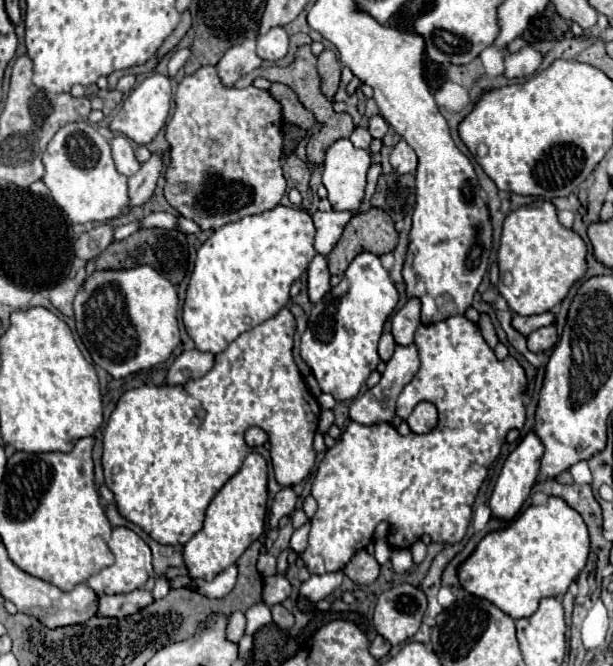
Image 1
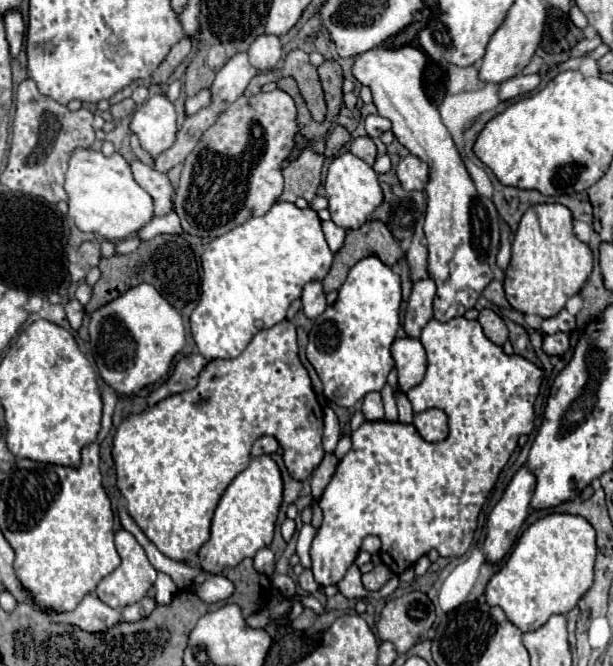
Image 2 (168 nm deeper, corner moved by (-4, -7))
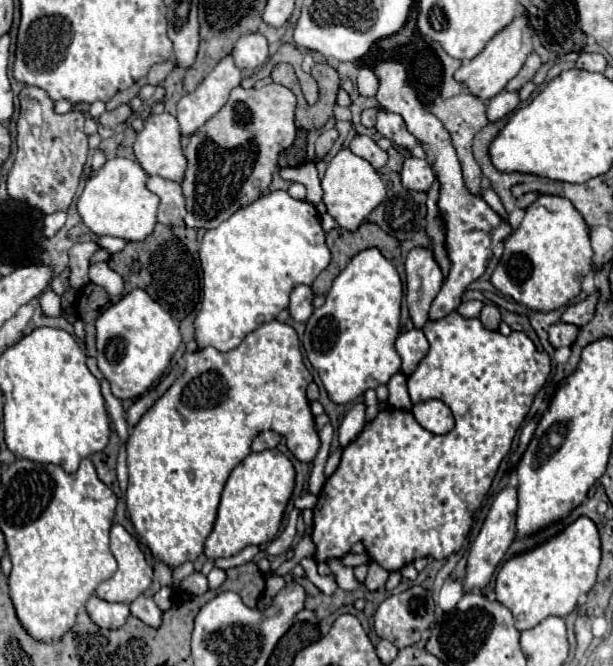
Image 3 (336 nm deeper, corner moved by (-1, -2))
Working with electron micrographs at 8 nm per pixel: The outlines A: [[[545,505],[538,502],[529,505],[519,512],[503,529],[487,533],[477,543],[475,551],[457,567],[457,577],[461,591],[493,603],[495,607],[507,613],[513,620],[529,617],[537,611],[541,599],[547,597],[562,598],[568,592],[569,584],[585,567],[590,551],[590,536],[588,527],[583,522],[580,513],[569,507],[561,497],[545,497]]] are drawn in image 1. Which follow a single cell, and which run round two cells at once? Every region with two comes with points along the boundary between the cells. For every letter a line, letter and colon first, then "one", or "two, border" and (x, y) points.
A: one

